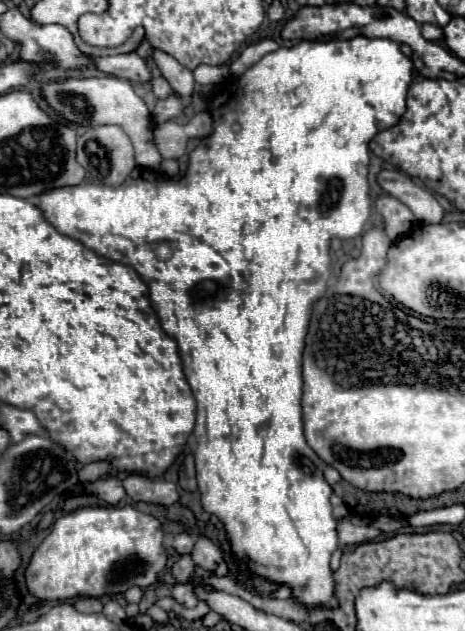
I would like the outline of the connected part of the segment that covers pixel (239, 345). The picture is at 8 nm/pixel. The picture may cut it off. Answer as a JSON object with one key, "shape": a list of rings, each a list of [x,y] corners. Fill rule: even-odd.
{"shape":[[[355,37],[349,41],[299,41],[293,47],[279,47],[273,53],[267,53],[259,63],[249,67],[237,81],[227,85],[211,103],[209,111],[213,117],[213,133],[207,135],[201,145],[191,153],[189,169],[183,179],[161,179],[157,173],[149,169],[135,169],[133,175],[119,187],[109,185],[69,185],[67,189],[51,189],[51,193],[43,193],[37,197],[39,209],[43,209],[43,217],[59,229],[59,233],[69,235],[81,241],[85,247],[93,249],[101,257],[111,261],[119,261],[123,265],[133,267],[139,277],[149,287],[151,307],[155,309],[165,333],[175,339],[179,357],[183,363],[185,379],[193,391],[197,401],[197,421],[193,435],[197,439],[195,449],[195,465],[197,465],[197,483],[201,493],[201,505],[207,513],[219,517],[225,525],[229,543],[233,553],[245,561],[251,573],[263,577],[265,581],[285,585],[291,589],[291,599],[299,601],[303,607],[315,609],[337,609],[339,601],[335,597],[335,579],[329,567],[331,555],[337,549],[337,519],[331,515],[331,487],[323,479],[325,463],[315,455],[315,451],[307,445],[303,435],[303,419],[301,419],[301,393],[303,393],[303,377],[301,377],[301,351],[303,339],[309,327],[311,305],[317,301],[325,289],[329,279],[329,243],[333,237],[339,239],[353,239],[361,235],[365,221],[371,213],[371,199],[369,199],[369,183],[367,183],[367,165],[369,165],[369,141],[379,133],[379,129],[389,129],[399,121],[405,113],[405,95],[411,83],[411,61],[399,51],[399,43],[391,39],[367,39]],[[167,243],[171,249],[169,259],[159,259],[155,249],[157,245]],[[199,281],[217,281],[221,291],[215,297],[197,301],[191,295],[191,289]]]}

